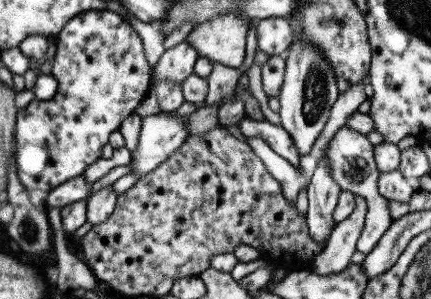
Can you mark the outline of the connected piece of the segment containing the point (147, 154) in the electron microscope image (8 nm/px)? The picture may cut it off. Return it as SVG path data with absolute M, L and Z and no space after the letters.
M154 114L142 118L139 139L136 151L130 153L130 173L138 177L151 172L159 163L162 163L172 151L176 151L189 137L186 116L172 114Z

